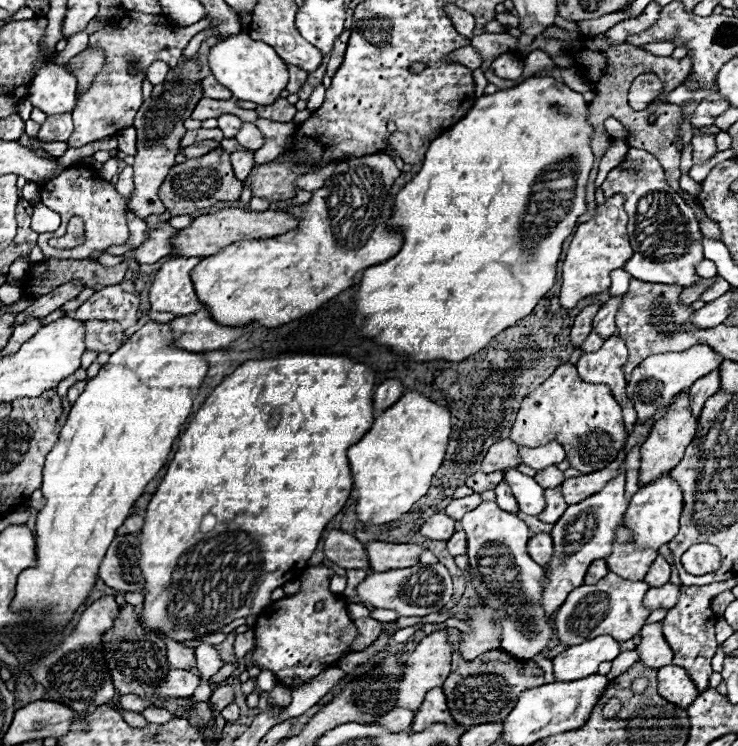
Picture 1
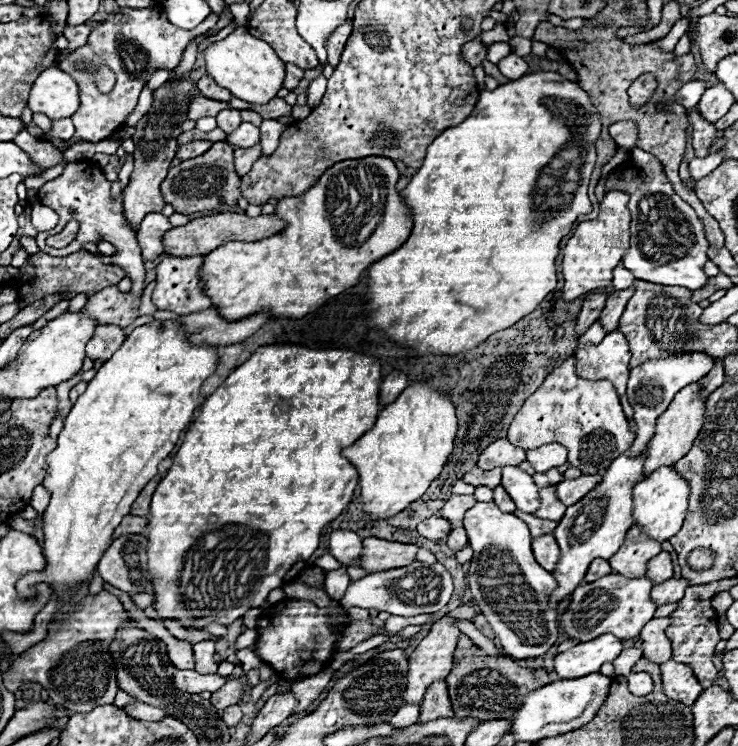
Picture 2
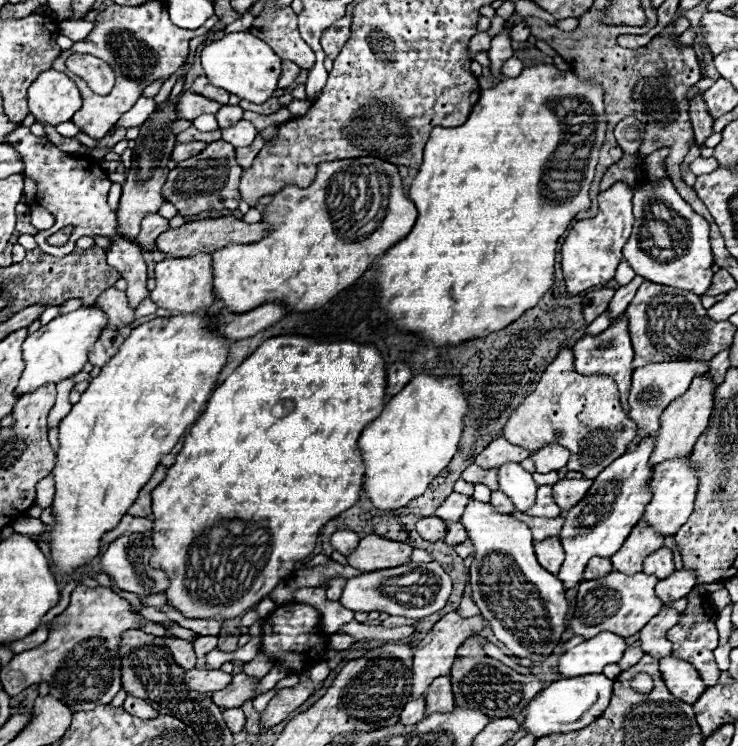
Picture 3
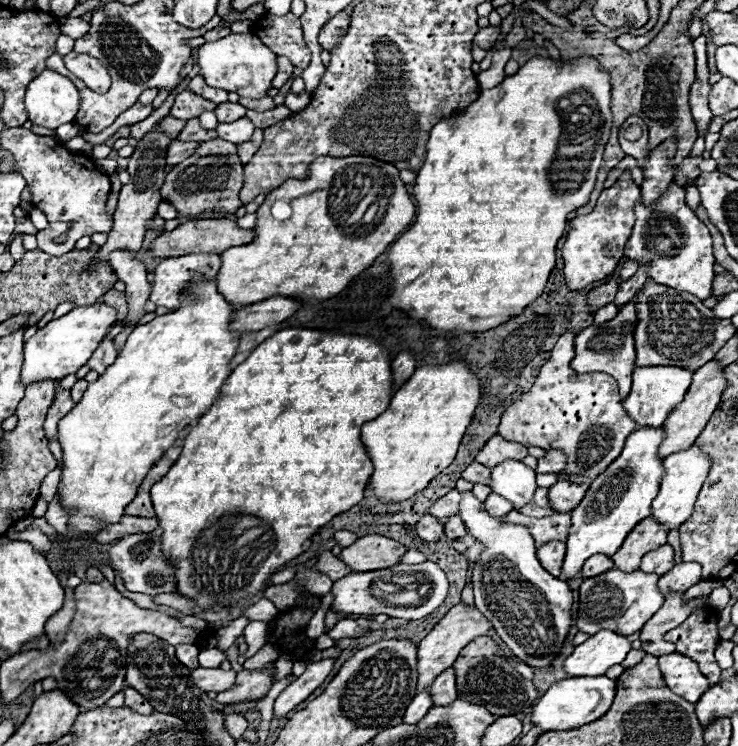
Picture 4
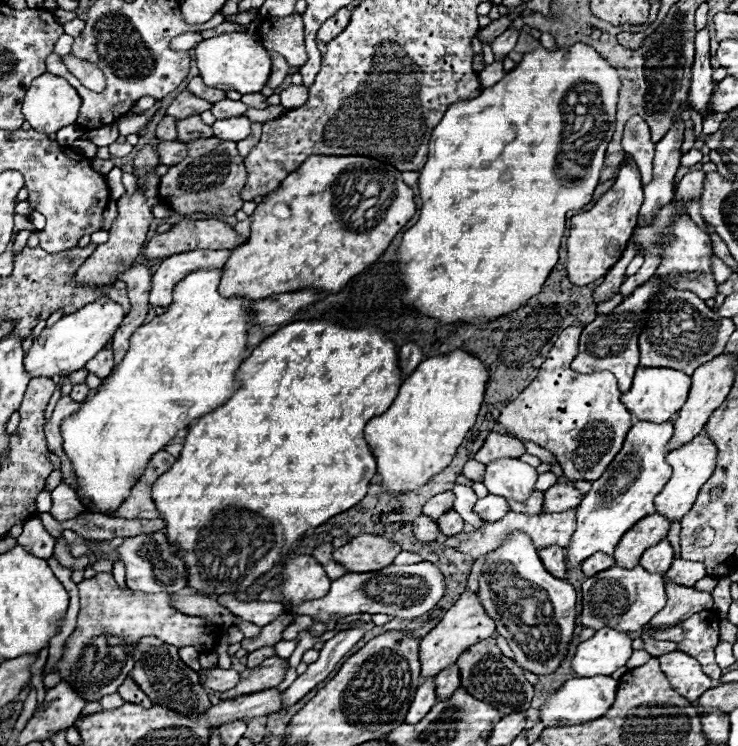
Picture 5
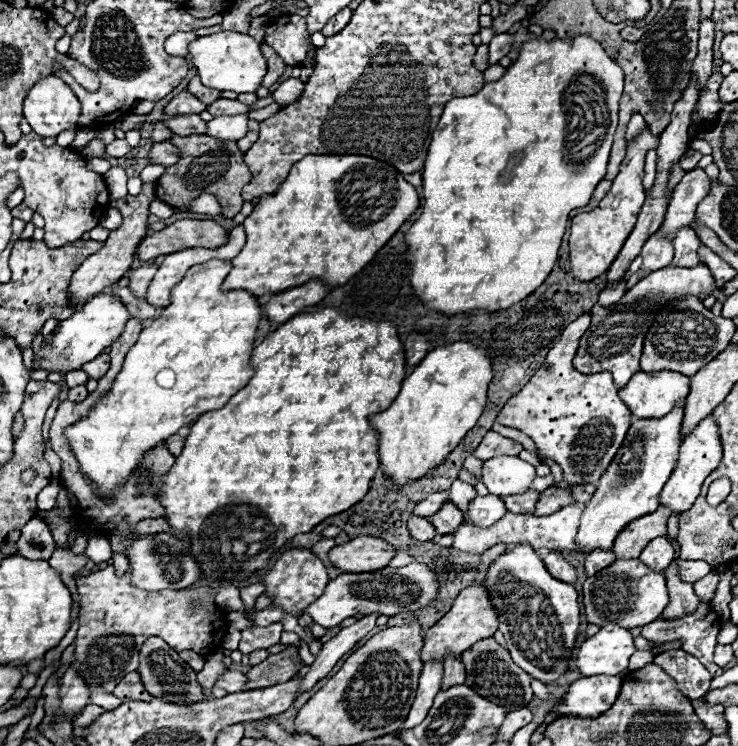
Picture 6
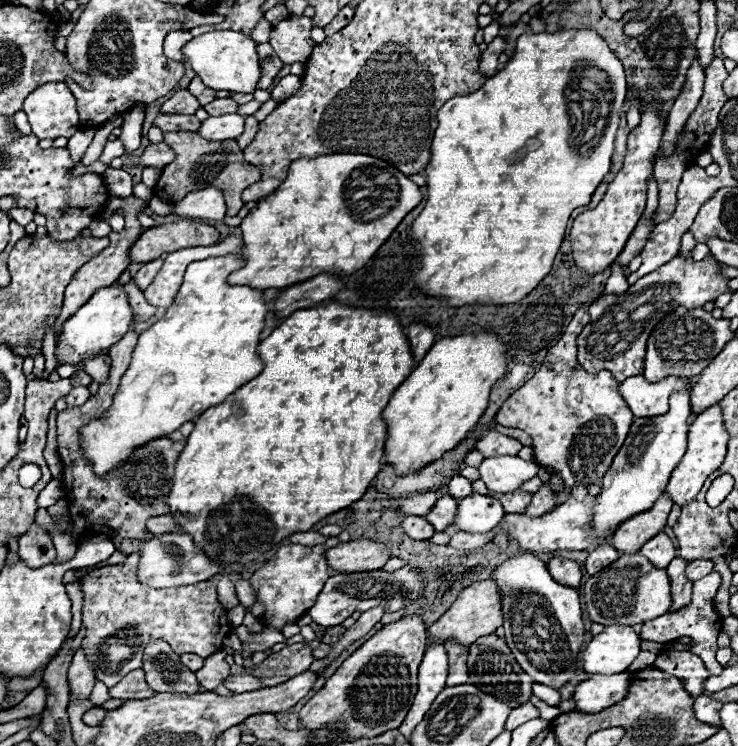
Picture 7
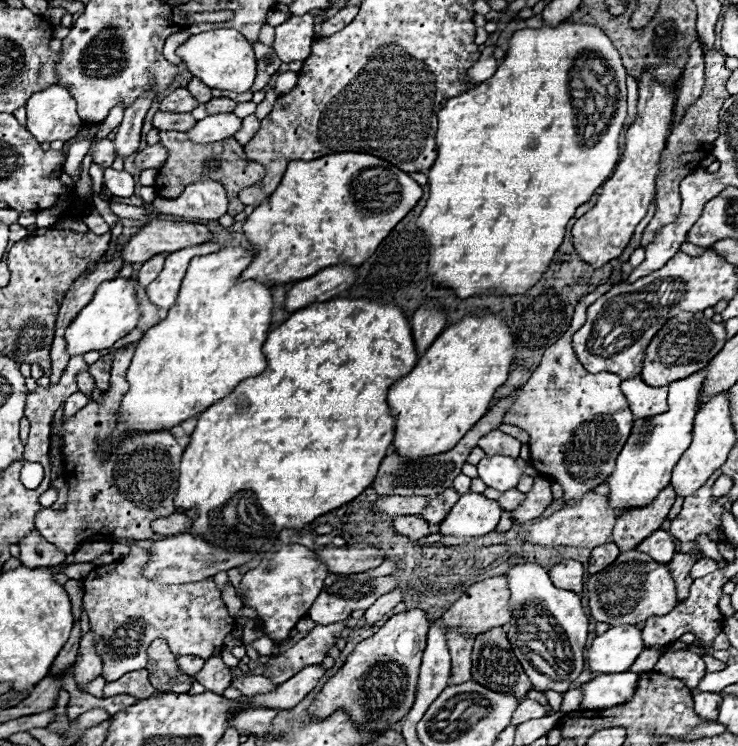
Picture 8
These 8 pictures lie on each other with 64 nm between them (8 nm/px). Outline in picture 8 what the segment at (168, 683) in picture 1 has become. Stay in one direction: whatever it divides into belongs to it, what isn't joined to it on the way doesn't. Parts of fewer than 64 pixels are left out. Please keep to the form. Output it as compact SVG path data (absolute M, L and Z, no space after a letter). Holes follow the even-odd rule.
M242 676L232 680L232 688L238 688L244 696L254 696L254 694L264 694L276 688L276 684L272 684L266 676Z

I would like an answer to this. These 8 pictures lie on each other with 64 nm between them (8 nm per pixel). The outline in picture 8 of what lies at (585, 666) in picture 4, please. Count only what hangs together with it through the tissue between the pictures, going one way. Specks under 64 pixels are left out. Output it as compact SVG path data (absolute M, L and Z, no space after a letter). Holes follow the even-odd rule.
M632 624L612 626L588 648L588 668L596 674L626 672L644 650L640 630Z

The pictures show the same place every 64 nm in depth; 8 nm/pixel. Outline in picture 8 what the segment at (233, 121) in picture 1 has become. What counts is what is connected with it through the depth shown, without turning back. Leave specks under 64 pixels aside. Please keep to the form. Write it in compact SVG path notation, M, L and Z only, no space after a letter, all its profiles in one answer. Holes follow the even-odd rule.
M212 98L210 102L206 102L206 110L208 114L212 112L234 112L236 102L230 98Z

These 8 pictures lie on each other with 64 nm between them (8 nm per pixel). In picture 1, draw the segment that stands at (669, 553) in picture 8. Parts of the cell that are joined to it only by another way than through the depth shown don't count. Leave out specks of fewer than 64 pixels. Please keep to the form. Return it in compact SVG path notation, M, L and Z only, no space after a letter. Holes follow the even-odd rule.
M658 556L658 558L654 560L654 564L650 566L650 572L646 574L644 580L646 580L650 586L668 584L668 580L670 580L670 564L668 564L662 556Z

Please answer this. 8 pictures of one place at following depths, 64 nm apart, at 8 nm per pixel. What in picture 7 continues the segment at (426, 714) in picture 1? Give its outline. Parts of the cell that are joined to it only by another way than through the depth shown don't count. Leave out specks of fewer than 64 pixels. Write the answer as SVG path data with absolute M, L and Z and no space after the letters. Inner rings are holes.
M448 642L444 646L446 646L446 652L448 652L448 678L446 678L446 686L466 684L466 680L468 680L468 668L466 668L468 648L464 648L464 646L456 644L456 642Z

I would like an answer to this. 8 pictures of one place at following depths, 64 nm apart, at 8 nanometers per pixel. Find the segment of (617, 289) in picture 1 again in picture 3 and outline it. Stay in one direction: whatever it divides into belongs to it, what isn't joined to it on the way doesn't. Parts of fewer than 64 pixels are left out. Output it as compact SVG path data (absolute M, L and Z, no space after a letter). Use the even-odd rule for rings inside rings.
M622 262L622 264L616 268L614 282L616 282L618 286L624 286L624 284L628 284L632 278L634 278L634 270L632 270L626 262Z

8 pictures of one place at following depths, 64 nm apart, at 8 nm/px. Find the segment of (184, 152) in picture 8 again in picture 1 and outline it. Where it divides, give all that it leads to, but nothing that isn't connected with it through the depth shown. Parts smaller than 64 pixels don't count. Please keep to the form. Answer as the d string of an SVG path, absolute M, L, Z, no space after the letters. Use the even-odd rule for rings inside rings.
M216 148L208 152L206 156L190 158L184 164L172 166L170 174L166 176L164 184L160 186L158 196L172 216L182 216L182 214L192 214L202 208L210 208L216 202L234 202L240 198L242 186L244 184L234 178L230 156L222 148Z

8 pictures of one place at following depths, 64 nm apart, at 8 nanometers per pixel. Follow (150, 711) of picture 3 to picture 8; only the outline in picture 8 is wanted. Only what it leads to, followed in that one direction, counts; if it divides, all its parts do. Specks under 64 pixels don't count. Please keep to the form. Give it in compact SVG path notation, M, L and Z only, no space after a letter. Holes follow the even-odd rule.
M146 670L128 672L120 680L108 682L104 688L104 696L110 698L110 696L118 696L118 694L128 694L128 696L134 696L138 700L154 696L154 688L148 682L148 672Z

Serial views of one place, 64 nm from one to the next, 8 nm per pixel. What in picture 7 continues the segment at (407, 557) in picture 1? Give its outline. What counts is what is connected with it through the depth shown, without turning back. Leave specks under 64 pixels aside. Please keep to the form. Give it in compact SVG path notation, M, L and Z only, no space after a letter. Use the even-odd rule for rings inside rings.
M350 540L326 550L324 556L328 566L338 572L370 572L380 570L392 558L392 552L380 542Z

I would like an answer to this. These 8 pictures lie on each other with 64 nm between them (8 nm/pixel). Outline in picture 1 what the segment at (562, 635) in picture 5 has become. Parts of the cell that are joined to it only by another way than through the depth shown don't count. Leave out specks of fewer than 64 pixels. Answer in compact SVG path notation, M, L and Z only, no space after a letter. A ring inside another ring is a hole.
M482 502L476 510L464 514L460 522L468 536L472 586L488 606L496 608L496 618L504 618L502 650L520 660L532 660L548 648L554 632L550 618L546 618L544 610L538 606L542 586L546 584L544 568L526 552L532 532L516 514L500 510L496 502Z

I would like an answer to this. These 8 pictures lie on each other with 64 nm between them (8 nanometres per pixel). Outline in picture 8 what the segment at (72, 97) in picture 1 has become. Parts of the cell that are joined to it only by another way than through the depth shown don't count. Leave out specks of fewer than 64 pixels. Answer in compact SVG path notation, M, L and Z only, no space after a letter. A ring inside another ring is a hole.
M60 84L32 94L26 102L26 112L26 128L38 142L70 140L82 128L82 120L76 114L76 102Z

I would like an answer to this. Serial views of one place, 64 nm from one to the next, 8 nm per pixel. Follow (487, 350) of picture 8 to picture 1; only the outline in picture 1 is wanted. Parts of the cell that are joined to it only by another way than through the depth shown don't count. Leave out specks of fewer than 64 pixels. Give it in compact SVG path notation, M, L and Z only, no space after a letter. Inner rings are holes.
M400 380L380 384L372 398L374 416L378 418L366 436L348 448L354 488L358 490L356 516L364 524L388 524L408 512L412 504L428 492L430 480L446 454L452 428L450 410L418 392L402 394L404 386Z

